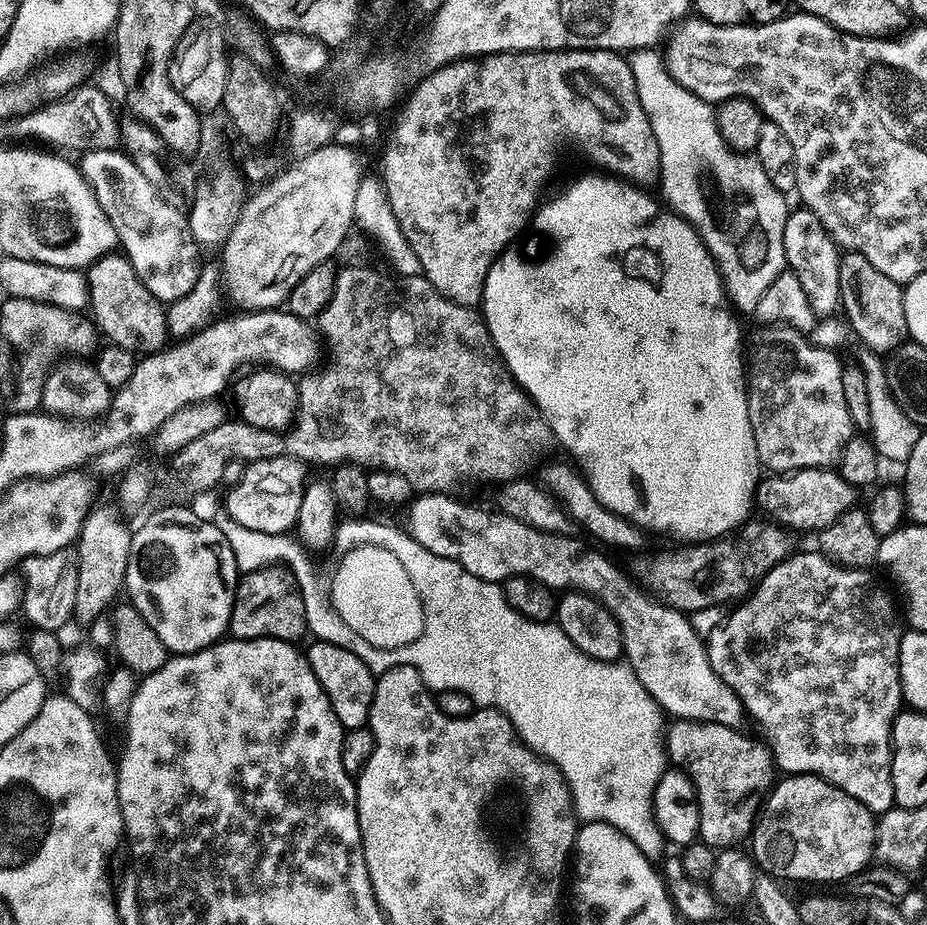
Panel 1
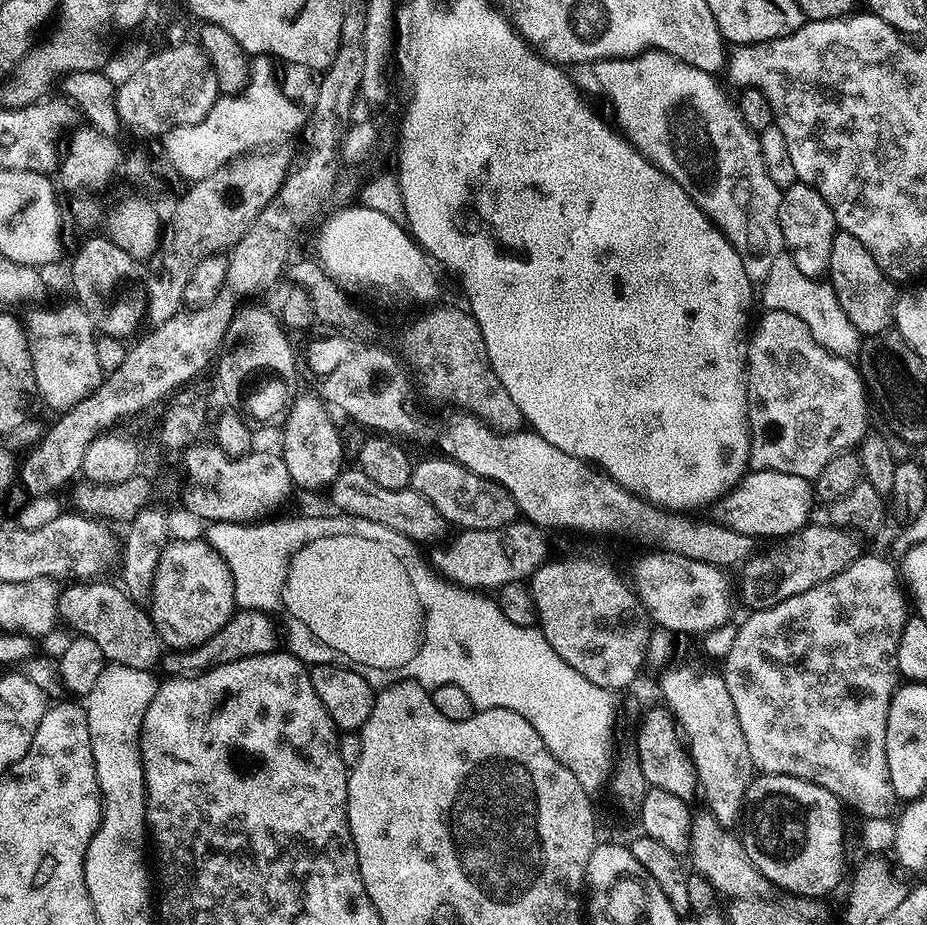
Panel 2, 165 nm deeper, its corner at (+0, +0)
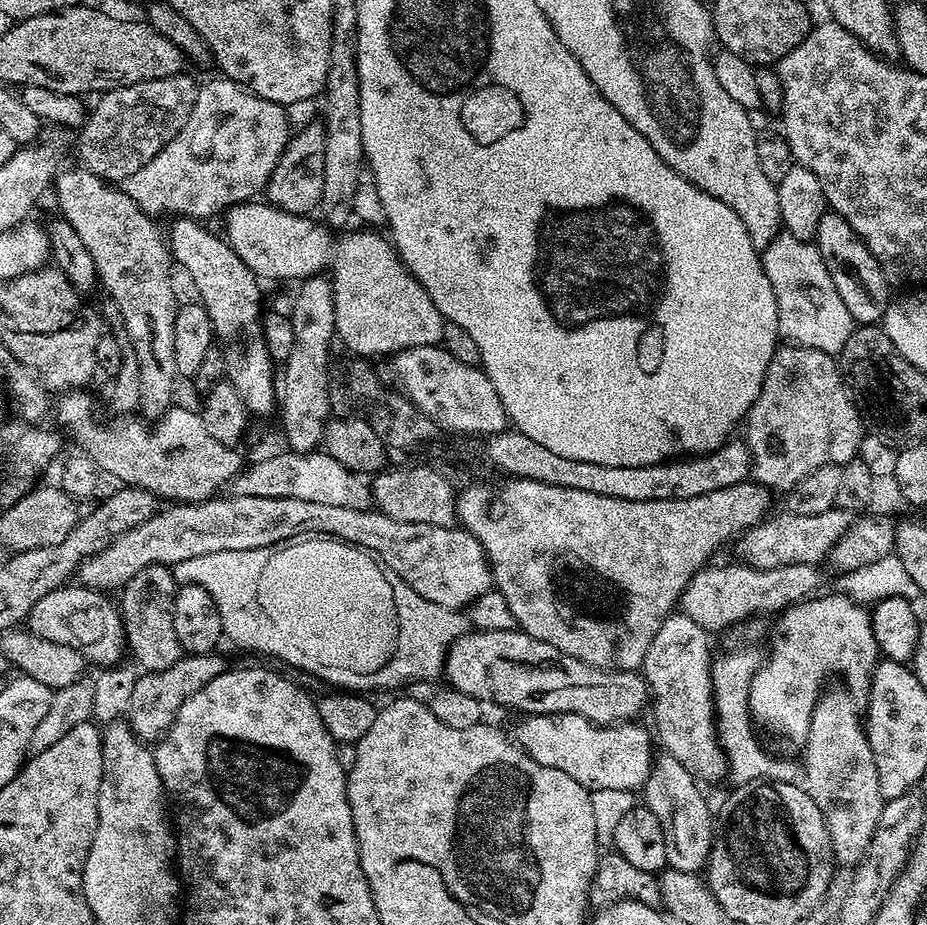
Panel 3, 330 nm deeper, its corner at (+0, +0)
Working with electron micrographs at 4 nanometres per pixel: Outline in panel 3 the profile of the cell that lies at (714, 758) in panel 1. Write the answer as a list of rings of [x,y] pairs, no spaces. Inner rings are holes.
[[[554,712],[551,714],[528,714],[525,715],[521,720],[524,721],[522,721],[521,724],[517,726],[516,732],[514,731],[514,739],[516,743],[519,744],[521,748],[523,748],[524,752],[526,754],[530,754],[530,758],[534,758],[534,762],[542,762],[542,766],[554,766],[554,770],[562,770],[562,774],[570,774],[570,778],[574,778],[574,782],[578,782],[579,784],[581,784],[582,787],[586,789],[595,790],[597,788],[609,788],[610,790],[624,790],[630,793],[635,793],[637,790],[643,789],[644,784],[647,782],[648,776],[651,774],[651,768],[654,759],[654,751],[652,752],[652,744],[654,746],[654,740],[653,737],[650,735],[650,732],[650,737],[648,737],[647,730],[644,729],[642,725],[640,725],[640,722],[625,722],[622,724],[609,724],[607,726],[601,726],[599,724],[591,724],[591,722],[589,722],[589,720],[587,720],[586,717],[584,717],[582,714],[574,714],[573,712]]]

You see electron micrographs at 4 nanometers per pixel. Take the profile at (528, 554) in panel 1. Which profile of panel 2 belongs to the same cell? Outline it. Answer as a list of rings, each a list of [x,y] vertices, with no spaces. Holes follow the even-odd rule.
[[[356,466],[341,471],[330,486],[331,492],[332,504],[336,507],[333,509],[337,513],[353,516],[359,520],[369,520],[377,529],[389,528],[390,531],[412,540],[408,542],[428,544],[431,540],[442,539],[444,531],[449,531],[450,528],[448,521],[442,518],[442,514],[438,514],[438,510],[434,510],[434,506],[422,494],[413,492],[411,487],[403,488],[400,492],[386,490],[386,486],[378,486],[378,482],[370,482],[370,478],[366,478],[366,474]]]

